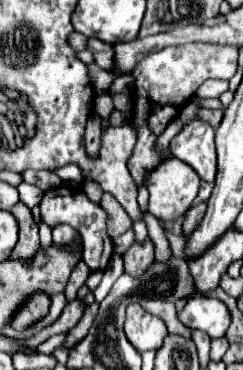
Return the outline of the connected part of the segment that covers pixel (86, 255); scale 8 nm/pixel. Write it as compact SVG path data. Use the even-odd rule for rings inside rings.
M60 186L60 190L56 190L56 196L54 196L54 188L48 190L40 202L40 210L42 210L42 218L44 222L48 222L50 226L56 226L56 224L70 224L72 228L76 228L82 236L82 244L84 244L84 250L82 250L82 260L90 266L92 272L96 270L104 270L108 266L108 260L114 252L114 244L112 244L112 238L108 236L106 232L106 220L108 220L108 214L106 210L92 202L82 190L68 190L68 186Z

